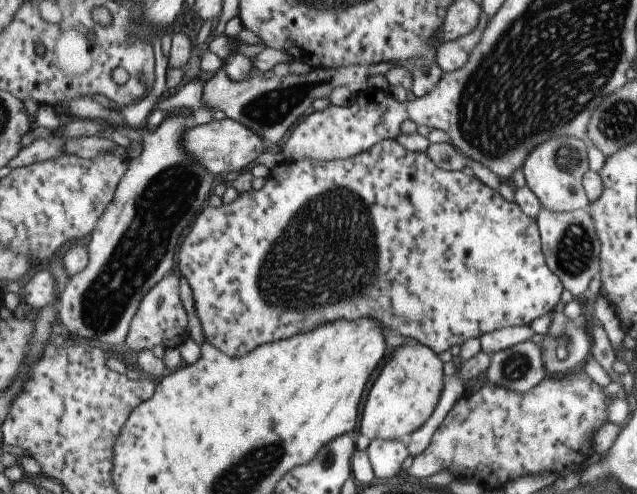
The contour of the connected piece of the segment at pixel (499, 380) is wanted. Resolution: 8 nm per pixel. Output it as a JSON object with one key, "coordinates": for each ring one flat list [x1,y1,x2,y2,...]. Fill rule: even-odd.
{"coordinates":[[526,341,505,350,494,352,490,368,475,384,502,386,518,394,532,393,549,377,542,349,534,342]]}

